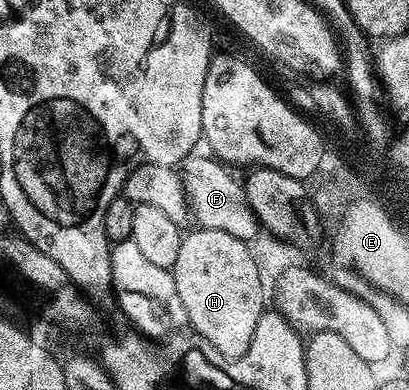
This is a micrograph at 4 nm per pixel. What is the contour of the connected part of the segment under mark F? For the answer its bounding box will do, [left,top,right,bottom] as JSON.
[179,157,261,243]

